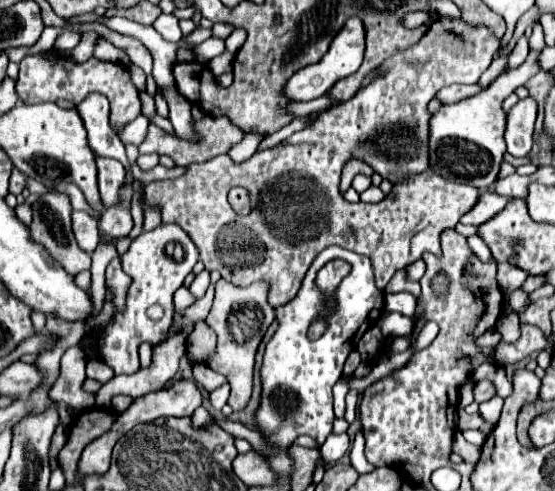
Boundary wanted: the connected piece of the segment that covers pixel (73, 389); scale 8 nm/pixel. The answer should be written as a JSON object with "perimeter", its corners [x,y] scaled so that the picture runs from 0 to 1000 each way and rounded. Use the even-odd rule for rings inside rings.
{"perimeter":[[[142,705],[124,709],[110,729],[110,762],[99,774],[88,807],[99,811],[99,819],[128,827],[139,843],[150,843],[153,835],[164,835],[171,823],[171,802],[157,802],[146,794],[153,770],[157,766],[150,713]]]}

